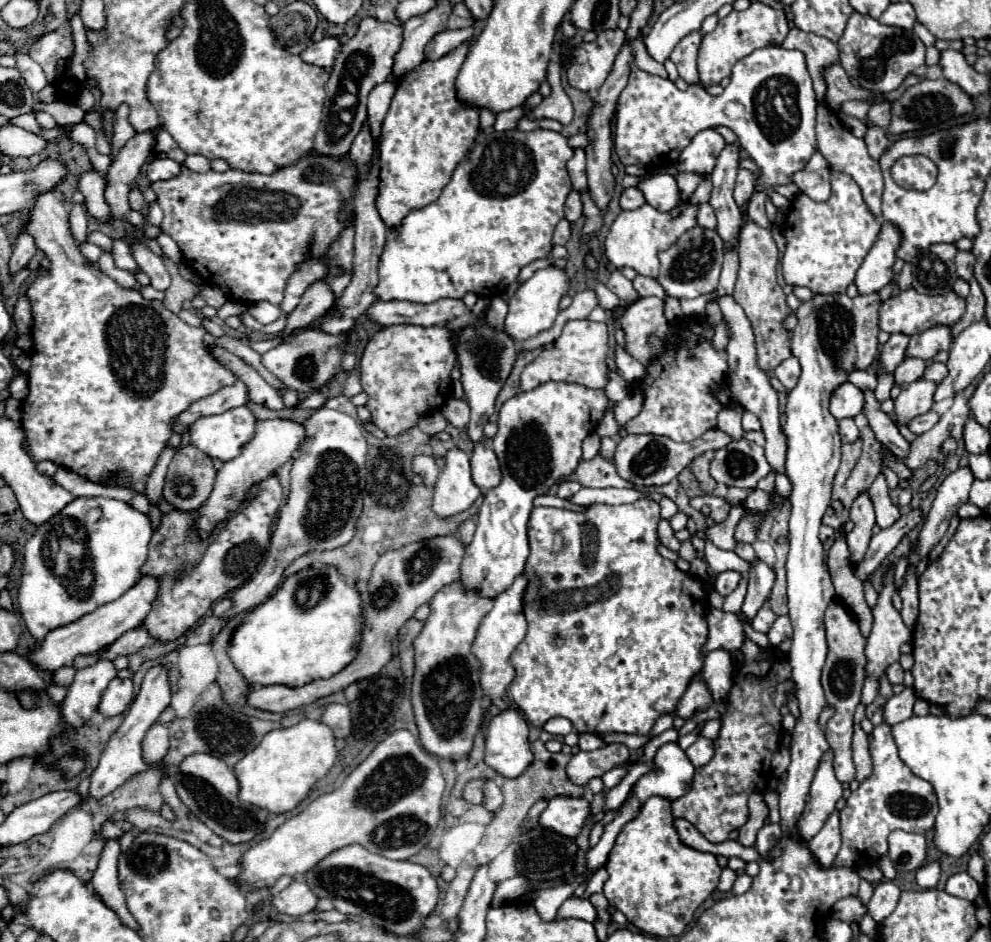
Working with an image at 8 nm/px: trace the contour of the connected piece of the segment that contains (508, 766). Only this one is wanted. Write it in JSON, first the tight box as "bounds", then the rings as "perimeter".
{"bounds":[485,709,531,777],"perimeter":[[[505,709],[487,725],[485,763],[503,777],[519,777],[531,763],[529,729],[517,709]]]}

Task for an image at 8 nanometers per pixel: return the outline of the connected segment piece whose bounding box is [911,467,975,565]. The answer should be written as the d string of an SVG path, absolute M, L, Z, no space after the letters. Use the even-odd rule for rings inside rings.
M959 467L955 473L947 475L937 489L931 511L925 517L923 529L917 537L917 551L911 555L911 565L917 565L921 557L927 557L931 549L939 543L949 527L949 519L957 509L969 499L969 489L973 483L973 471L969 467Z

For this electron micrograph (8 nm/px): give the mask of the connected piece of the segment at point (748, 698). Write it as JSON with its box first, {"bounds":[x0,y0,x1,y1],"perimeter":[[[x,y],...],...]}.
{"bounds":[671,639,795,843],"perimeter":[[[745,639],[743,647],[739,649],[743,653],[743,663],[737,669],[735,683],[727,695],[725,701],[725,713],[721,717],[721,731],[717,735],[715,743],[715,755],[713,759],[695,769],[695,777],[691,783],[691,789],[675,799],[671,803],[673,815],[683,817],[691,821],[709,841],[721,843],[727,839],[729,831],[735,827],[741,827],[747,821],[747,799],[751,793],[765,793],[769,783],[771,783],[771,759],[773,753],[779,749],[779,739],[781,739],[781,707],[787,705],[787,697],[795,695],[795,681],[791,679],[791,665],[785,655],[775,651],[773,647],[759,647],[755,641]]]}

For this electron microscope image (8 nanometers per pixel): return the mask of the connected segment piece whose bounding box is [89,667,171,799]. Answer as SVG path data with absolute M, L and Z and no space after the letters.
M153 667L147 671L141 691L135 697L135 701L131 703L125 721L121 723L121 727L117 729L115 735L111 735L111 739L107 741L99 765L91 775L91 789L89 795L93 799L101 799L105 795L109 795L111 791L115 791L117 787L121 787L123 783L127 783L133 775L147 771L147 765L141 759L141 741L145 737L145 731L155 723L155 719L161 715L161 711L169 705L171 699L171 689L169 689L169 679L167 679L167 671L163 667Z

